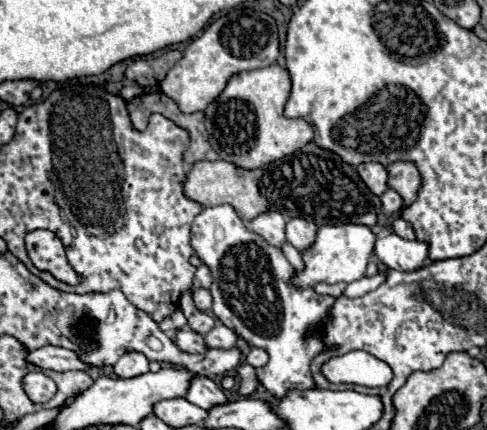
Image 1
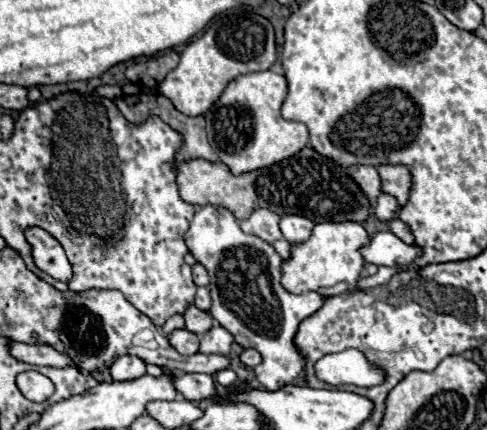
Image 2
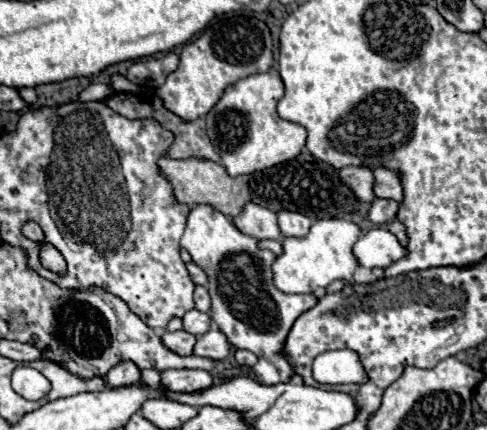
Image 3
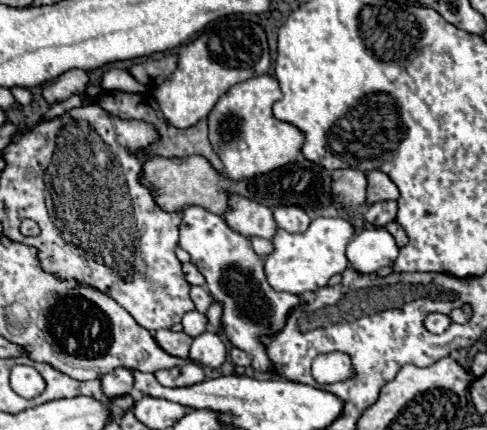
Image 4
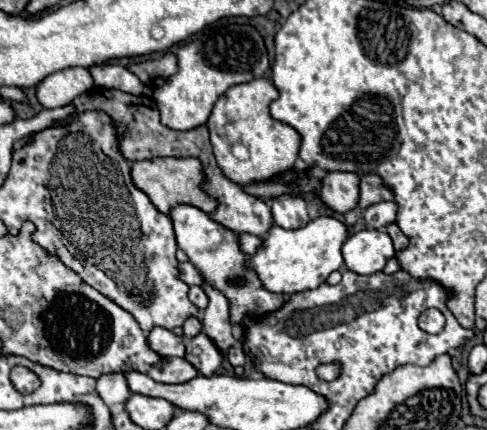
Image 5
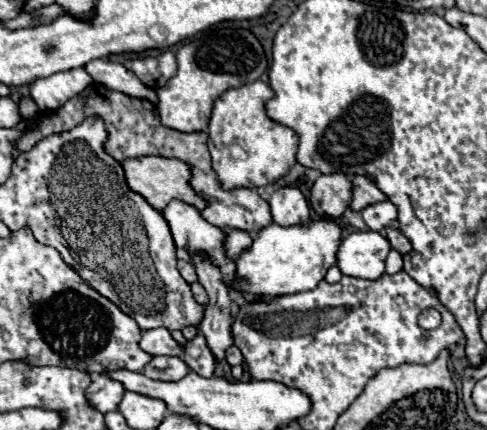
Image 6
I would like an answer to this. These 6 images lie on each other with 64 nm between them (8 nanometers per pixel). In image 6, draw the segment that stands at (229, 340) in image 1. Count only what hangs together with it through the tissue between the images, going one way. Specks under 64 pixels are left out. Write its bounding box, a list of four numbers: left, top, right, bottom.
[182,334,216,378]

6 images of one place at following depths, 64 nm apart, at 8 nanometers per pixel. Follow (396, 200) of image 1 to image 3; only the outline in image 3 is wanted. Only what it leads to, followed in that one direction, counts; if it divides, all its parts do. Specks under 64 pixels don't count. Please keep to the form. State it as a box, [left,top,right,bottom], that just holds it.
[368,198,398,226]

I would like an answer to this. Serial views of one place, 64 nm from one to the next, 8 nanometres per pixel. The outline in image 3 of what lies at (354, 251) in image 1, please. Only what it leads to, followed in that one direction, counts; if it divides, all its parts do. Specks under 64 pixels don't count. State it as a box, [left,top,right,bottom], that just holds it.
[272,218,360,294]

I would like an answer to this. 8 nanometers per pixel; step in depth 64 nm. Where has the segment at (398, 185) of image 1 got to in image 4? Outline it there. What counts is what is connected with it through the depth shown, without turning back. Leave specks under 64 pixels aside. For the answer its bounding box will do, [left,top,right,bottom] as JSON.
[366,170,398,206]

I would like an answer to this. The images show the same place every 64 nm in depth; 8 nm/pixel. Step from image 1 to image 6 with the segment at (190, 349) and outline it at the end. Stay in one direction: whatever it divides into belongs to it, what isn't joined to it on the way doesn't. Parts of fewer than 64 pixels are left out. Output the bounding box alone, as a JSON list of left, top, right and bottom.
[140,328,182,356]

